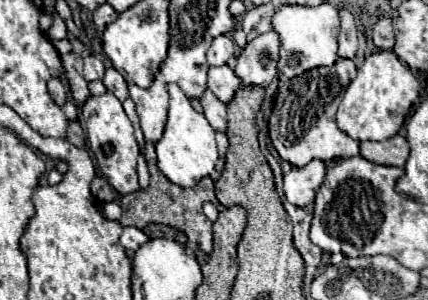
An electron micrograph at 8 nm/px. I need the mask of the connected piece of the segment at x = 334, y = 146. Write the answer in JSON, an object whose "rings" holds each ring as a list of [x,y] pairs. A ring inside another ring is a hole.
{"rings":[[[338,59],[332,67],[310,69],[294,79],[282,77],[278,87],[278,97],[274,101],[274,111],[268,121],[268,129],[272,145],[276,147],[278,155],[284,161],[302,167],[312,159],[330,163],[338,157],[358,155],[358,141],[348,137],[336,125],[336,109],[344,97],[344,89],[354,77],[356,77],[356,65],[350,59]],[[330,81],[340,81],[340,91],[328,85]]]}

